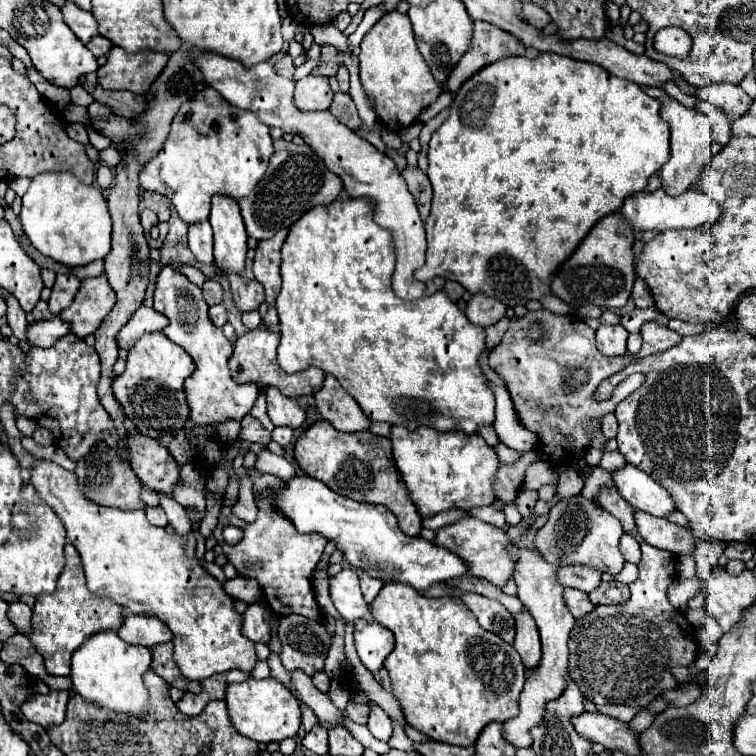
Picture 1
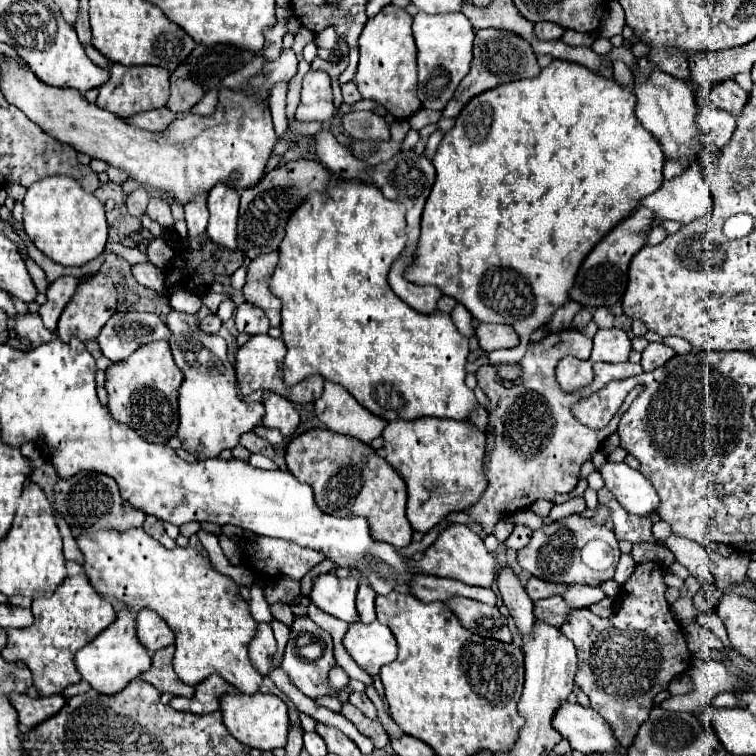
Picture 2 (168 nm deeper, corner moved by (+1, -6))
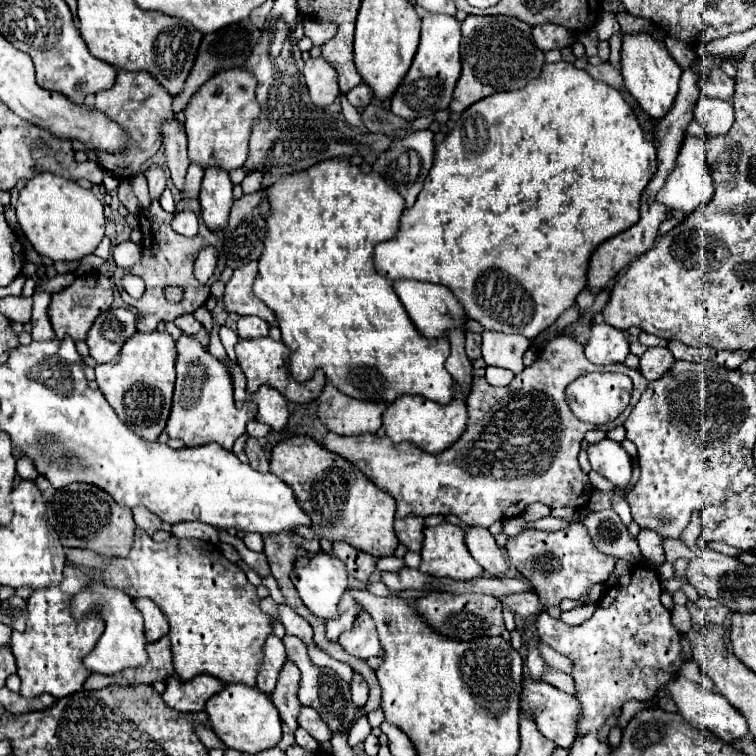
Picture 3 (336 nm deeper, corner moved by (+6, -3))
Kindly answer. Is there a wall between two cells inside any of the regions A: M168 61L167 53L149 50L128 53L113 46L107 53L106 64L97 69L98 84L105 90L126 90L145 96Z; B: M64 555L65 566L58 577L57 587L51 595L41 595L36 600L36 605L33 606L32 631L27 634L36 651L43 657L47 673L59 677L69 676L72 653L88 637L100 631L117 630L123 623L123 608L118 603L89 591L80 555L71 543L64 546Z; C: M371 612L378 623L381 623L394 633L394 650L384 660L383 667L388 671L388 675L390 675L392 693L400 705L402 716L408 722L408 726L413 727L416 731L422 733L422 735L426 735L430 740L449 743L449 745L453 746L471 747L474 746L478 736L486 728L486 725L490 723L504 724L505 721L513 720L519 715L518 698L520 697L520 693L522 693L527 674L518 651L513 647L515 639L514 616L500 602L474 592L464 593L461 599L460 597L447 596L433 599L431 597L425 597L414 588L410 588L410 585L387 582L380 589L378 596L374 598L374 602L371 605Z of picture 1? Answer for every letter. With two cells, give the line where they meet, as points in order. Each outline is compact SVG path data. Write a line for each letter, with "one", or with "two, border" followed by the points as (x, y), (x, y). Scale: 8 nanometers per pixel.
A: one
B: one
C: two, border (461, 598), (465, 606), (483, 628), (512, 644)

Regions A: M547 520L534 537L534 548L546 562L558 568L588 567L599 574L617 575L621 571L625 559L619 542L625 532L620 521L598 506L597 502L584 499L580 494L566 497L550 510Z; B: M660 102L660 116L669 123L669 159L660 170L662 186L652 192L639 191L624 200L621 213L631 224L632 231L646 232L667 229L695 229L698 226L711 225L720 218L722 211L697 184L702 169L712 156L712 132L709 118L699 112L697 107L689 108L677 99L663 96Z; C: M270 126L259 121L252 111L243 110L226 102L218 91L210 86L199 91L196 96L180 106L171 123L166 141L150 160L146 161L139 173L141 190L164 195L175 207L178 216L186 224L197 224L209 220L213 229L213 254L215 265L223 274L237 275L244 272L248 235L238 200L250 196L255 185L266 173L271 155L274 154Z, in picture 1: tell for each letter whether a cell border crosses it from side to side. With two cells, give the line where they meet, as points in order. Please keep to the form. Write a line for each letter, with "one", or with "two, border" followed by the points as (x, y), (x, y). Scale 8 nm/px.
A: one
B: two, border (696, 182), (677, 195), (671, 195), (664, 188), (661, 188)
C: two, border (237, 200), (231, 196), (214, 194), (210, 200), (209, 219)

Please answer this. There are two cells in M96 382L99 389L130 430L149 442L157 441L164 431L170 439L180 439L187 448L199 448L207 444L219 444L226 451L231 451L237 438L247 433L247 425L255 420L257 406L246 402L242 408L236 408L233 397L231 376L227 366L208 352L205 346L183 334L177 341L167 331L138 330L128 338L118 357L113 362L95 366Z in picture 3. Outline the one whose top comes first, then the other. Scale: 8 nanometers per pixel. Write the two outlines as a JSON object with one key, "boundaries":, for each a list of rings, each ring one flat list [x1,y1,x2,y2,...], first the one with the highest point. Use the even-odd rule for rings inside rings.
{"boundaries":[[[138,330,124,342,113,362,95,366,97,385,108,404,130,430,146,441,157,441,170,417,177,356,176,341,170,333]],[[183,334,176,341,178,356,175,362,175,388,170,417,164,432,170,439,180,439,187,448,199,448,207,444,219,444,231,451,237,438,247,433,247,425,255,420,257,406,246,402,242,408,236,408,233,397,231,376,227,366,208,352,205,346]]]}

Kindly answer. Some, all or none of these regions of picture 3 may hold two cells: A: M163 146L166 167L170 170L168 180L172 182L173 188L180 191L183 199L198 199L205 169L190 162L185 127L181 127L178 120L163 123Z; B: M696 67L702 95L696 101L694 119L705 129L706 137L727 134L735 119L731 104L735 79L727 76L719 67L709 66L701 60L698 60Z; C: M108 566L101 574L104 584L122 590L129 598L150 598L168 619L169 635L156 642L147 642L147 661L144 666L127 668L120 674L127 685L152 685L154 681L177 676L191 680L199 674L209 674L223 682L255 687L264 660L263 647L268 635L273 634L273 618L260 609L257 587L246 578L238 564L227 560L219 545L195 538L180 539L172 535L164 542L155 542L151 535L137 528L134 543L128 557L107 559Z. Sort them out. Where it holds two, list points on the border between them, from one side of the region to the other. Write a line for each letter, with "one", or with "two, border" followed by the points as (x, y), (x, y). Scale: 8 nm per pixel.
A: two, border (191, 163), (186, 169), (181, 193)
B: two, border (702, 95), (720, 97), (730, 101)
C: two, border (168, 635), (171, 660), (176, 675)

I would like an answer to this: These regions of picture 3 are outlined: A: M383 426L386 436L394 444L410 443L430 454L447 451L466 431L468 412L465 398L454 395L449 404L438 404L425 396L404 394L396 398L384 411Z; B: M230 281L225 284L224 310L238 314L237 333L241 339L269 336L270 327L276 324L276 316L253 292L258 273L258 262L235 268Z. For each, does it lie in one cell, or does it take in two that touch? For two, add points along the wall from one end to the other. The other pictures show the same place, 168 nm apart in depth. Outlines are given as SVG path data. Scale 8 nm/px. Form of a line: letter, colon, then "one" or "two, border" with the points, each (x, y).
A: one
B: two, border (240, 317), (244, 315), (257, 316), (264, 319), (270, 325)

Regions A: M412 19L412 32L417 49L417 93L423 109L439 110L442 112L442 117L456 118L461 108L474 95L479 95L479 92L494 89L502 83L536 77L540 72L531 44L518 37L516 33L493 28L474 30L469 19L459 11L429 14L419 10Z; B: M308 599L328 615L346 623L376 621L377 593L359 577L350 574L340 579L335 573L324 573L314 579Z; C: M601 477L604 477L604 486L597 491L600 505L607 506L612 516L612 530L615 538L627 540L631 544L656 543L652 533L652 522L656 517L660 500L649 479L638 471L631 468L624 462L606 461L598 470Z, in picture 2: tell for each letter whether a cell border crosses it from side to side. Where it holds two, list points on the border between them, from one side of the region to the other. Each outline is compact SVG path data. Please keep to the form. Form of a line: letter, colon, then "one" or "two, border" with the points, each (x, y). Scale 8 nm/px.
A: two, border (476, 30), (472, 45), (470, 68), (458, 83), (452, 97), (442, 108), (442, 111)
B: two, border (361, 582), (357, 587), (355, 595), (355, 605), (359, 619)
C: two, border (603, 486), (629, 513), (649, 516), (652, 519)

